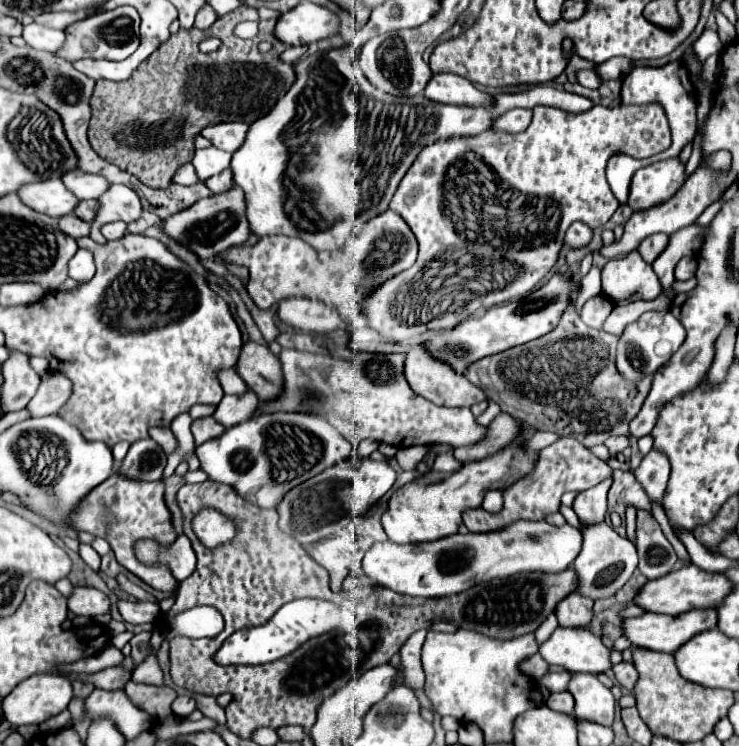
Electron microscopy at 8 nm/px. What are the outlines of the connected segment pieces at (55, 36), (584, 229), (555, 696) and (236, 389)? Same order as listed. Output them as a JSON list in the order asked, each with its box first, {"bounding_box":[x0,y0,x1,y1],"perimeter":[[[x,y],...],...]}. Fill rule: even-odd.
[{"bounding_box":[22,23,66,53],"perimeter":[[[38,23],[26,25],[22,37],[32,49],[50,51],[50,53],[56,53],[60,49],[60,45],[64,45],[64,41],[66,41],[64,31],[52,29],[52,27],[46,27],[46,25],[38,25]]]},{"bounding_box":[564,221,592,247],"perimeter":[[[576,221],[566,231],[564,243],[570,247],[582,247],[582,245],[588,245],[590,239],[592,239],[592,229],[588,225],[584,225],[582,221]]]},{"bounding_box":[546,691,574,715],"perimeter":[[[562,691],[562,693],[552,693],[546,701],[546,705],[554,711],[560,711],[560,713],[568,713],[572,715],[572,709],[574,709],[574,701],[572,701],[572,693],[568,691]]]},{"bounding_box":[216,369,246,395],"perimeter":[[[218,369],[216,377],[218,377],[224,393],[228,393],[228,395],[238,395],[238,393],[246,391],[246,383],[240,379],[236,369]]]}]

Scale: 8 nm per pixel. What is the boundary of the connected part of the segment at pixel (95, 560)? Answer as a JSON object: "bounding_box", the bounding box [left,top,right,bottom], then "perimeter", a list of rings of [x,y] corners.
{"bounding_box":[78,545,100,571],"perimeter":[[[80,545],[78,553],[80,553],[80,557],[86,561],[88,567],[92,567],[94,571],[98,571],[98,567],[100,567],[100,555],[98,555],[90,545]]]}

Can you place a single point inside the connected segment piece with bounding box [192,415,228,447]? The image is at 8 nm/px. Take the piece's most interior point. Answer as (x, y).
(206, 428)

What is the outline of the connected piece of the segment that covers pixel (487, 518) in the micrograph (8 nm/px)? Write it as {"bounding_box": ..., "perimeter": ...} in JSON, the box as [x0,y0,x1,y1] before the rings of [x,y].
{"bounding_box":[462,437,612,533],"perimeter":[[[560,437],[556,443],[552,443],[550,447],[544,447],[538,453],[538,461],[536,461],[534,469],[528,475],[518,479],[516,483],[512,483],[504,491],[504,507],[502,507],[502,511],[488,513],[482,507],[466,509],[462,513],[462,519],[464,519],[466,527],[470,531],[474,531],[474,533],[494,531],[494,529],[500,529],[504,525],[510,525],[516,519],[540,521],[546,515],[556,513],[560,509],[560,497],[562,497],[564,491],[577,491],[579,493],[586,491],[586,489],[592,489],[604,477],[610,477],[610,475],[612,475],[612,467],[608,463],[604,463],[602,459],[598,459],[576,437]]]}

